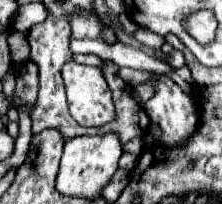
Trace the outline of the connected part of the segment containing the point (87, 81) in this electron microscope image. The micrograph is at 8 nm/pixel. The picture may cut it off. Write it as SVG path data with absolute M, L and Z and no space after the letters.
M68 61L62 69L70 115L84 127L100 127L114 119L110 87L100 67Z

